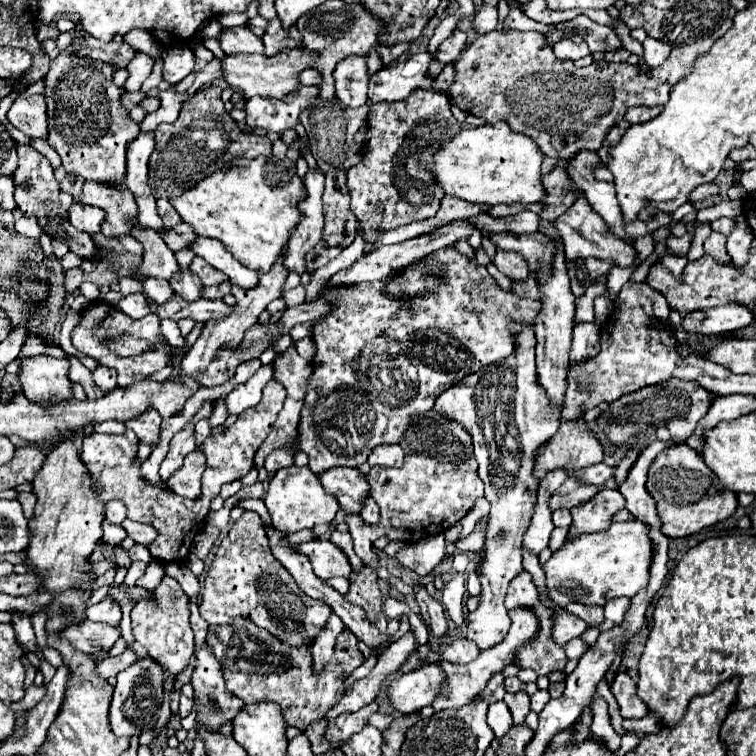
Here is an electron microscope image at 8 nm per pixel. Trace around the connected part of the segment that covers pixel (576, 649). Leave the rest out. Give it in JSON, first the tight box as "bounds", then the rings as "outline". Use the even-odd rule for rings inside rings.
{"bounds":[564,637,589,659],"outline":[[[580,637],[570,640],[564,646],[564,650],[568,659],[580,658],[589,648]]]}

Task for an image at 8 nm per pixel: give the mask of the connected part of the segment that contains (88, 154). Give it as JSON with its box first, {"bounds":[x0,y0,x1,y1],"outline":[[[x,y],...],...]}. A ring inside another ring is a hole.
{"bounds":[45,53,139,181],"outline":[[[59,53],[45,75],[47,143],[59,153],[67,173],[77,173],[89,181],[123,181],[127,147],[139,135],[139,123],[121,105],[125,89],[113,83],[113,73],[115,67],[109,63]]]}

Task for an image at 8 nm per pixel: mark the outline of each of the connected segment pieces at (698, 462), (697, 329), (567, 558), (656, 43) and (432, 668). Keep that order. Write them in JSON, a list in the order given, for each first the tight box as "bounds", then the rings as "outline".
[{"bounds":[647,445,737,537],"outline":[[[671,445],[663,449],[647,471],[647,493],[653,495],[657,505],[657,515],[661,519],[661,531],[665,537],[687,537],[703,527],[711,527],[733,515],[737,509],[737,495],[733,491],[719,491],[715,487],[717,477],[697,451],[681,445]]]},{"bounds":[683,303,751,335],"outline":[[[727,303],[725,307],[717,307],[713,311],[689,315],[689,319],[683,319],[683,327],[687,333],[697,335],[723,335],[733,333],[751,323],[751,315],[747,307],[741,307],[737,303]]]},{"bounds":[541,519,651,607],"outline":[[[633,519],[625,523],[611,523],[605,531],[567,537],[563,547],[541,565],[545,571],[547,597],[559,607],[569,603],[605,605],[615,597],[631,599],[649,581],[651,541],[647,531],[645,523]]]},{"bounds":[643,37,671,67],"outline":[[[647,37],[643,41],[643,59],[649,67],[659,67],[667,57],[669,57],[671,47],[667,43],[661,43],[659,39]]]},{"bounds":[387,663,445,713],"outline":[[[437,663],[421,667],[417,671],[405,673],[399,679],[393,679],[387,687],[389,703],[399,713],[413,713],[433,703],[443,687],[445,675],[441,675],[441,667]]]}]

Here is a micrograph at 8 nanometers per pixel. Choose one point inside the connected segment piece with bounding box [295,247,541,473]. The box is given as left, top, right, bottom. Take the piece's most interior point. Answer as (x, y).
(359, 396)

